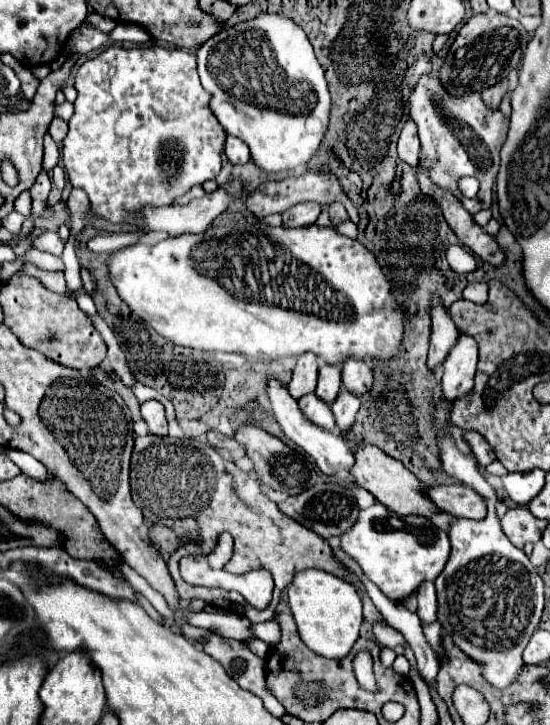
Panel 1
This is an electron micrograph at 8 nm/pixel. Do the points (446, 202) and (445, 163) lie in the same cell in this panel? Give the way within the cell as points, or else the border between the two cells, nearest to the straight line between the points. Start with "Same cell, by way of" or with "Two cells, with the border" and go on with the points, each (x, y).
Two cells, with the border (417, 171), (422, 174), (427, 174), (428, 178), (438, 188), (448, 190), (450, 194), (453, 194), (463, 204), (463, 207), (473, 216)

